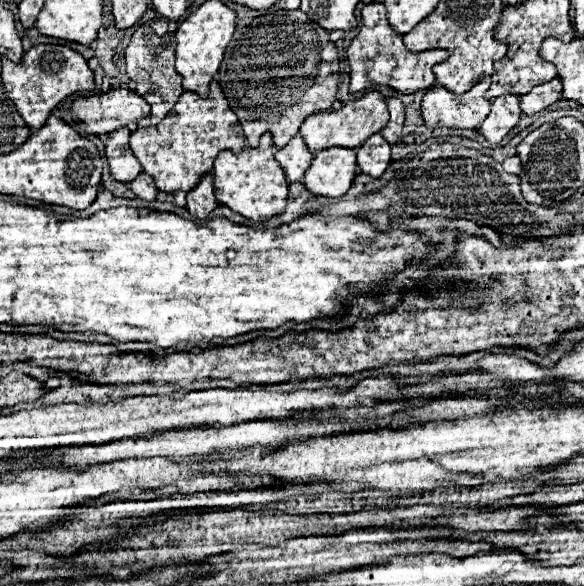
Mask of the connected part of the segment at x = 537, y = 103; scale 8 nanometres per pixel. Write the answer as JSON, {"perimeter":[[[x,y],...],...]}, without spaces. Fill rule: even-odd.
{"perimeter":[[[552,78],[546,84],[540,84],[532,88],[528,94],[520,96],[520,106],[524,114],[536,114],[548,106],[552,106],[556,100],[562,98],[562,82],[560,78]]]}

